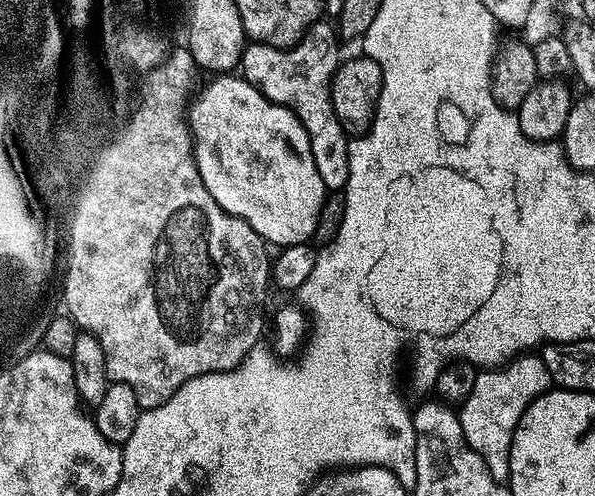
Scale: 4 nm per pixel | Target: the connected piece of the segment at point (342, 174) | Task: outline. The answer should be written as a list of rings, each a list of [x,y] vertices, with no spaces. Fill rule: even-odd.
[[[322,18],[305,31],[305,36],[291,48],[276,48],[266,44],[249,42],[241,53],[239,72],[243,79],[256,88],[273,104],[281,104],[290,108],[303,122],[309,135],[311,154],[315,158],[315,166],[319,170],[319,178],[323,178],[326,189],[337,194],[342,191],[349,177],[347,154],[350,137],[345,136],[346,125],[336,116],[332,108],[330,86],[338,65],[343,60],[337,53],[338,37],[335,28],[328,19]]]

